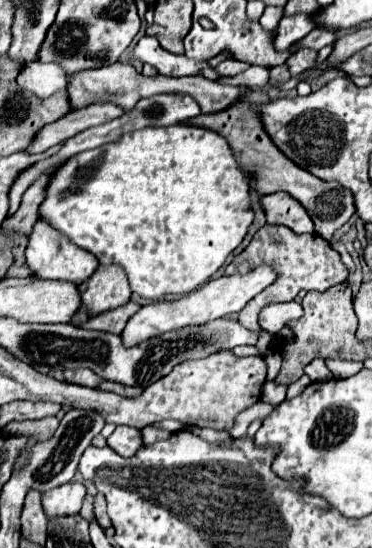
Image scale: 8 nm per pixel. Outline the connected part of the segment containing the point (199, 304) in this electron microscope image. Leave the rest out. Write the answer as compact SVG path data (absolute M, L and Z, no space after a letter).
M261 265L245 275L223 275L217 279L207 281L203 287L191 291L189 295L173 301L155 301L145 307L141 307L125 325L121 333L121 341L125 347L135 347L155 335L163 335L173 329L191 327L191 325L205 325L209 321L215 321L219 317L225 317L229 313L239 313L249 299L253 299L259 291L269 287L275 281L275 271L267 265Z

